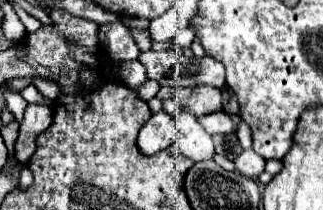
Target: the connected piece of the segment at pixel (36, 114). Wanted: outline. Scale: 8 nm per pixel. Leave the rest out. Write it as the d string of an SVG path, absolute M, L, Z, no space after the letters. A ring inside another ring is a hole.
M30 103L24 111L24 119L20 123L20 133L16 139L16 159L20 163L28 163L36 149L36 135L46 131L48 125L52 123L52 107L42 105L42 103Z

